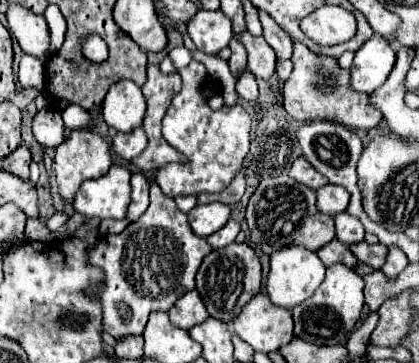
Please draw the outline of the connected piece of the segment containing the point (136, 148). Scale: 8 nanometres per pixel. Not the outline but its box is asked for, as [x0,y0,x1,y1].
[112,128,146,160]

